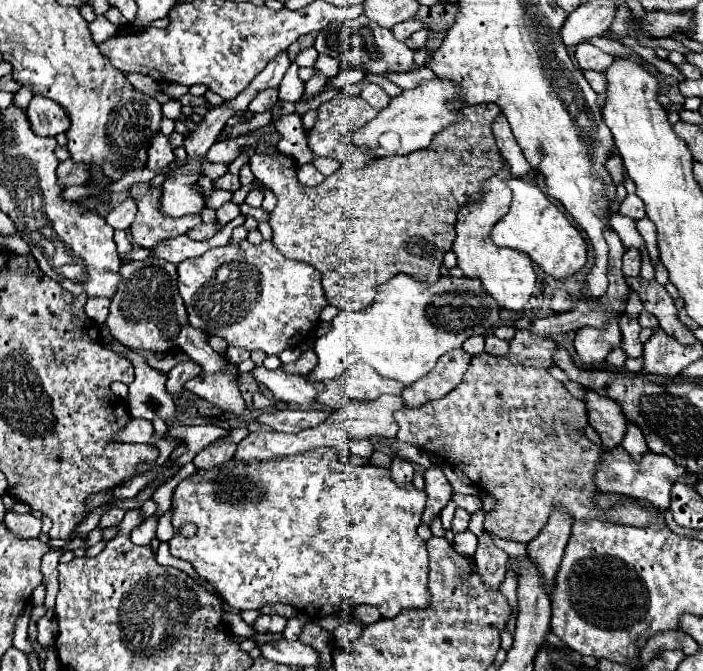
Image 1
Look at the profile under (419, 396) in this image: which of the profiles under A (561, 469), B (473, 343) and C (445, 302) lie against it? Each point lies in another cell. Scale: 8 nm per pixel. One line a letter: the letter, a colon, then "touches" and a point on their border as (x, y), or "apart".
A: touches (446, 393)
B: touches (467, 352)
C: touches (434, 367)

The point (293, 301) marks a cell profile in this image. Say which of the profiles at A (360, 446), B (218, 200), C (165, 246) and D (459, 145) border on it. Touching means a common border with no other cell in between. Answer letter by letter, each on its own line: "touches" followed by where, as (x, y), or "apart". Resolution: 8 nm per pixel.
A: apart
B: apart
C: touches (203, 254)
D: touches (305, 263)

